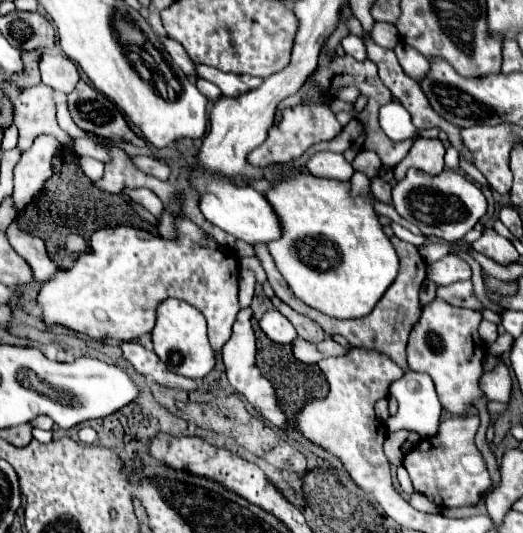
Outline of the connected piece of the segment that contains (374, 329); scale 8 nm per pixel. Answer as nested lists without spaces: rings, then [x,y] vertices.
[[[396,235],[390,237],[390,243],[392,247],[396,249],[398,253],[398,259],[400,259],[400,269],[398,269],[398,275],[394,279],[394,283],[386,289],[384,297],[376,303],[376,309],[372,309],[372,313],[368,313],[368,317],[358,317],[358,319],[334,319],[334,317],[326,317],[324,313],[308,307],[304,301],[300,301],[292,289],[288,287],[288,283],[284,281],[284,277],[280,275],[280,271],[276,269],[266,245],[254,245],[256,249],[256,257],[262,261],[262,267],[268,275],[268,281],[270,285],[274,287],[276,295],[288,303],[294,311],[310,317],[312,321],[320,323],[322,329],[328,333],[328,335],[342,335],[350,347],[358,347],[358,349],[366,349],[366,351],[378,351],[378,353],[384,353],[388,355],[402,371],[408,371],[408,363],[406,363],[406,343],[408,343],[408,335],[412,331],[412,325],[420,319],[422,315],[422,303],[420,303],[420,287],[422,283],[426,281],[426,261],[422,259],[422,255],[418,253],[418,249],[412,245],[412,243],[406,243],[402,239],[398,239]]]

